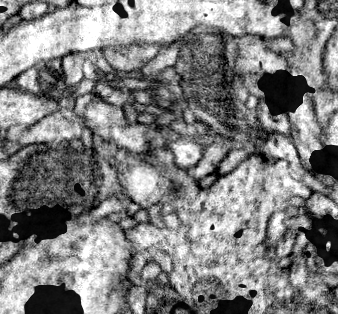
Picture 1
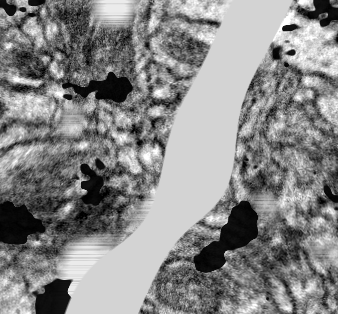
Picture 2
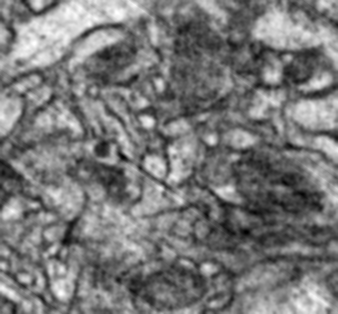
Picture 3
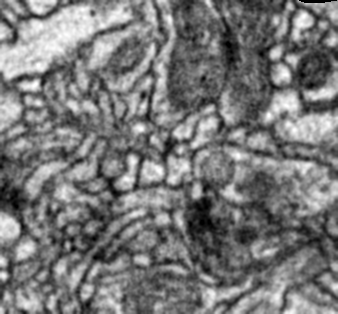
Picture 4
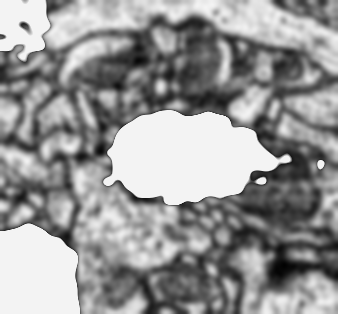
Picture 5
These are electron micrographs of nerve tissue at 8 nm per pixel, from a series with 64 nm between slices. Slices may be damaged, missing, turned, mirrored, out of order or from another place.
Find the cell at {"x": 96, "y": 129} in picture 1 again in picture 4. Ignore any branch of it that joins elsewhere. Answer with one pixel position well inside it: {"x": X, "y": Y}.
{"x": 287, "y": 104}

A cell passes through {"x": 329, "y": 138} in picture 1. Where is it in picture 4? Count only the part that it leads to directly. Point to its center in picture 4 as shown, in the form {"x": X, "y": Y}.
{"x": 3, "y": 107}

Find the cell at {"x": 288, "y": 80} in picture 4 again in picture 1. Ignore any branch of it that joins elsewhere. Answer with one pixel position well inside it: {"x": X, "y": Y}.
{"x": 73, "y": 65}

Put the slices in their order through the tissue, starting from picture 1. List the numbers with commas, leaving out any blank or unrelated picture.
1, 5, 3, 2, 4

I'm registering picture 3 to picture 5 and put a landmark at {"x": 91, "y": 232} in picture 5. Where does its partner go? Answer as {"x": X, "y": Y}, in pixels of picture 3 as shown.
{"x": 92, "y": 232}

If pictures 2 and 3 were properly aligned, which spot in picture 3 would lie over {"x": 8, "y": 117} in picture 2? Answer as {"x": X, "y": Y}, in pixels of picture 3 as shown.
{"x": 333, "y": 130}

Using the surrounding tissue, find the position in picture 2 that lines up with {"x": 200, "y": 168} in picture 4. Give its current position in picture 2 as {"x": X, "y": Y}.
{"x": 111, "y": 158}

